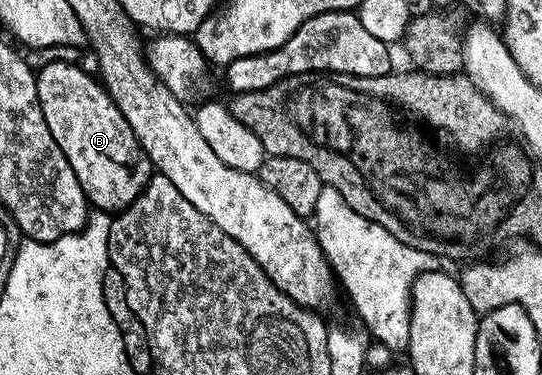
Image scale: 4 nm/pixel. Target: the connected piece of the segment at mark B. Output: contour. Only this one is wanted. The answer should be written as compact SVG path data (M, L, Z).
M49 62L42 70L36 71L36 76L37 95L39 104L43 108L43 120L47 120L47 128L51 128L51 136L55 136L55 144L63 148L63 156L67 156L90 207L101 212L126 210L145 191L145 185L155 171L151 160L143 152L135 132L131 132L123 112L119 112L108 90L94 75L93 79L87 71L80 70L69 62Z

